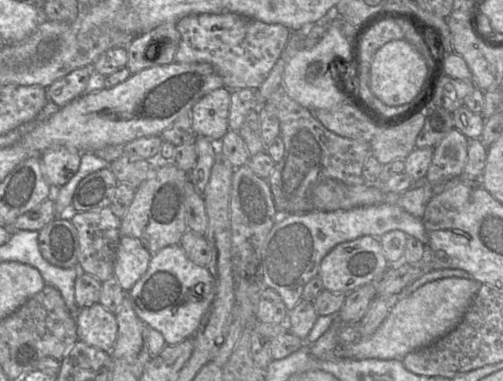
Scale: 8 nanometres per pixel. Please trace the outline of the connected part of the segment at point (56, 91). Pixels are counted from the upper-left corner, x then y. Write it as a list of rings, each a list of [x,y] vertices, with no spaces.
[[[91,67],[75,69],[53,82],[46,88],[48,99],[62,108],[81,96],[87,87],[91,69]]]

